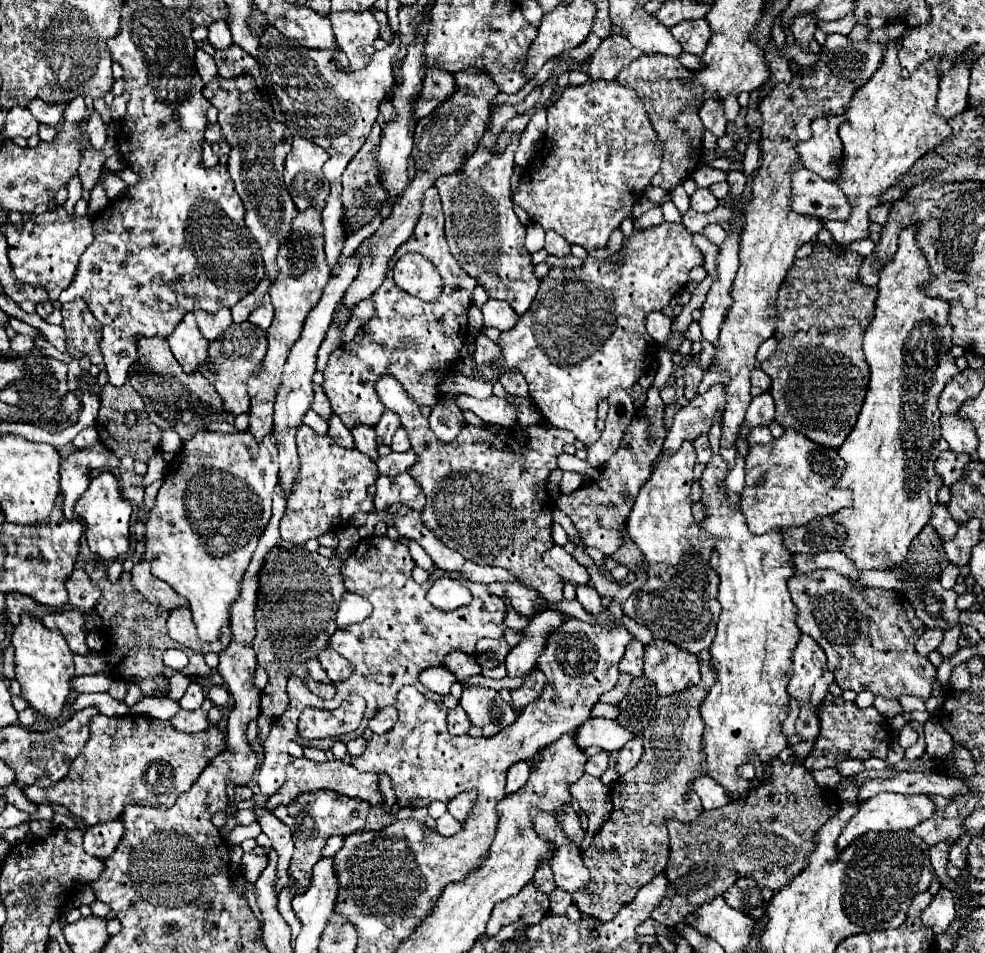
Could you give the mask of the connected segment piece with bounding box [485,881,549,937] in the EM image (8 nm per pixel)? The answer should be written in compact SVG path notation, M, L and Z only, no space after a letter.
M529 881L515 897L509 897L495 905L485 933L493 937L499 933L503 925L513 923L517 919L523 919L527 925L533 925L541 921L541 917L545 917L547 913L549 913L549 895L539 891L535 883Z

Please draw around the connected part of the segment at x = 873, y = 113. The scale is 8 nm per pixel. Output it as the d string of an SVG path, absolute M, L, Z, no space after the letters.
M901 37L887 45L877 73L865 87L853 93L853 101L849 103L849 109L845 109L845 115L853 115L853 119L839 127L839 137L843 141L843 165L837 185L853 205L847 221L825 221L825 229L829 229L833 239L839 243L865 239L869 235L867 213L877 205L879 195L895 185L921 155L953 133L949 121L935 113L939 93L937 67L941 57L931 57L929 61L923 61L909 77L901 77L901 67L897 61L899 49Z

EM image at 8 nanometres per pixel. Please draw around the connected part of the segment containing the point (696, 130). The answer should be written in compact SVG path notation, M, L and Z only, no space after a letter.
M643 53L635 63L621 69L621 73L617 75L617 81L621 85L635 89L637 95L643 97L645 111L649 113L649 119L665 145L665 157L663 157L661 169L653 177L651 185L671 191L681 181L685 181L701 163L701 157L703 157L701 141L703 141L705 127L699 119L697 101L701 99L705 89L695 81L693 73L679 63L677 57L665 57L657 53Z

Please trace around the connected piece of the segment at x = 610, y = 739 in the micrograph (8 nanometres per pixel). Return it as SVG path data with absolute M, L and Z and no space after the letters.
M587 719L583 725L579 725L575 733L575 743L579 749L587 749L591 745L597 745L605 751L621 749L629 739L635 735L615 721L609 719Z

